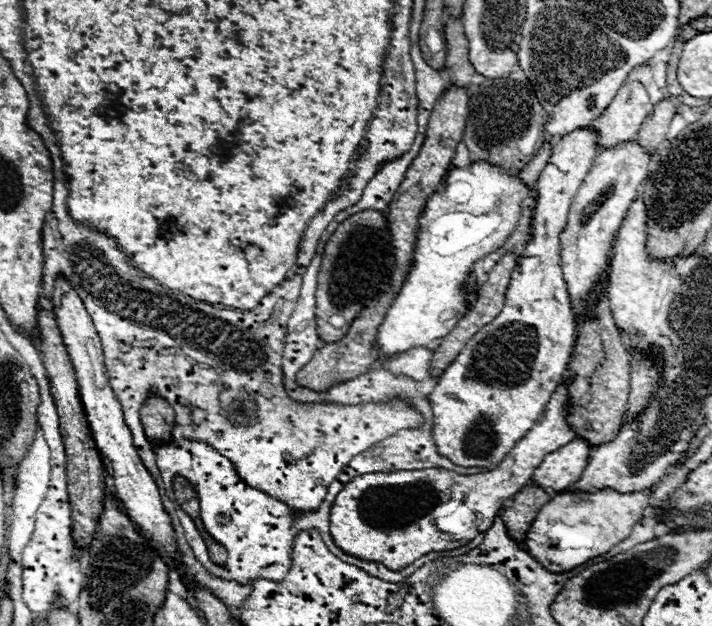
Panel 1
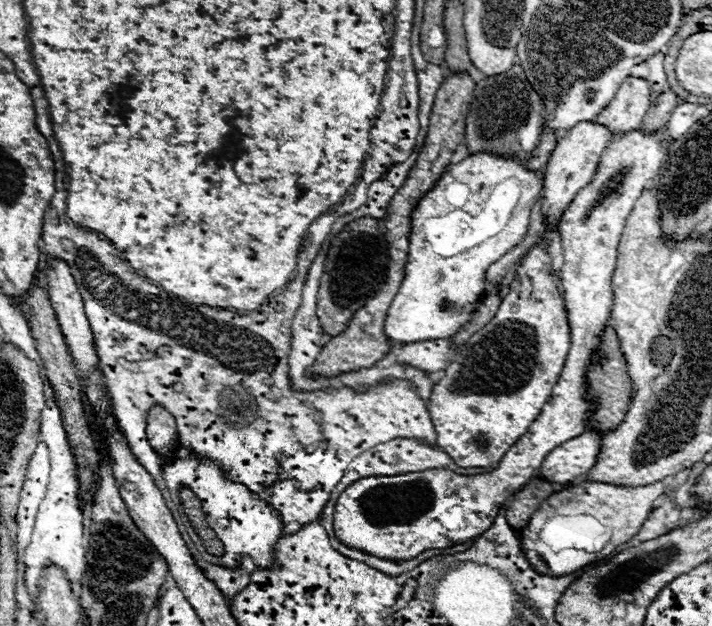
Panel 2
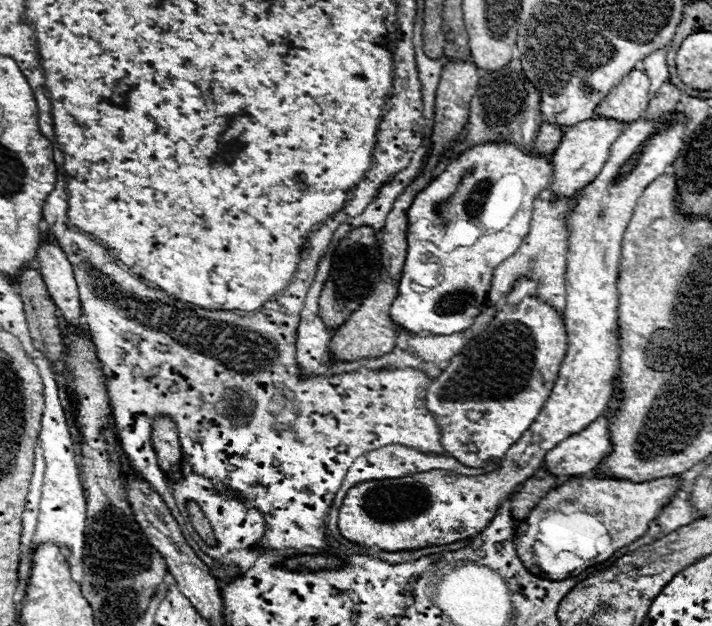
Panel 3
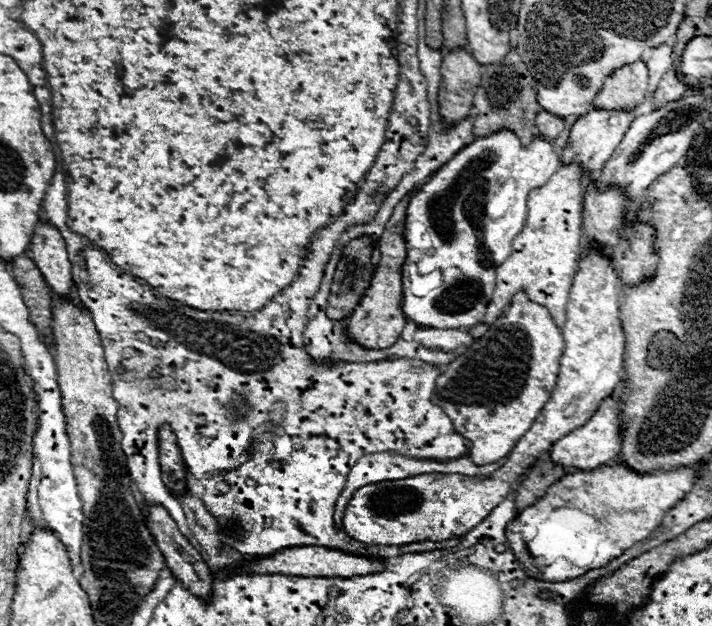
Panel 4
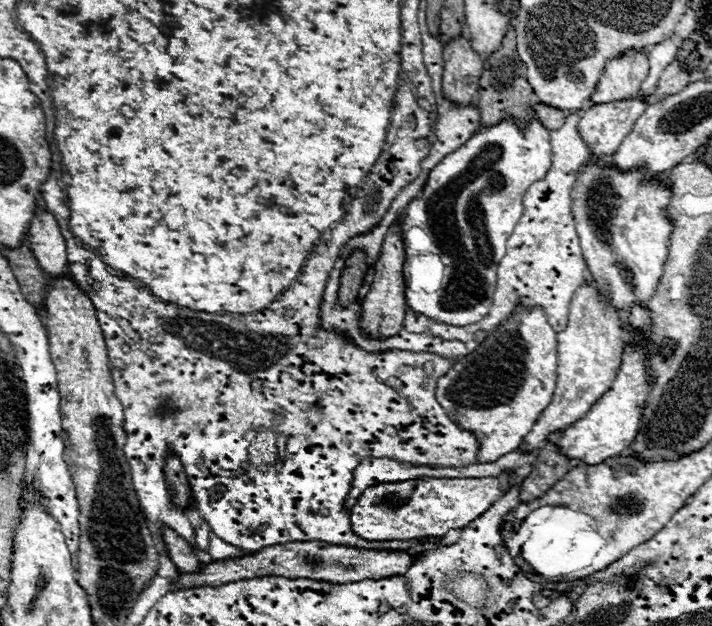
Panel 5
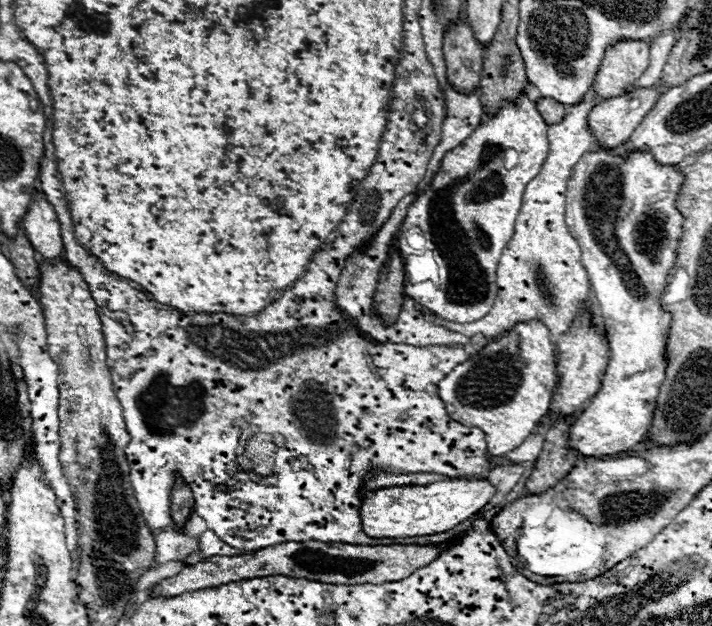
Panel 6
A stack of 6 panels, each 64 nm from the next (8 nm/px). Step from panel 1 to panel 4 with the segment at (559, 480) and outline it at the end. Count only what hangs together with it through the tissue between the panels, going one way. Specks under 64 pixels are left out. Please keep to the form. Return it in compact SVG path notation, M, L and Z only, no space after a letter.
M606 398L606 402L602 402L602 406L598 408L598 412L594 414L594 418L590 418L590 422L586 422L586 426L572 430L572 434L568 434L566 438L560 438L552 450L550 450L550 458L560 464L564 470L576 468L576 470L594 470L598 466L604 466L606 462L614 460L616 454L620 452L620 444L622 444L622 436L618 430L618 402L614 398Z

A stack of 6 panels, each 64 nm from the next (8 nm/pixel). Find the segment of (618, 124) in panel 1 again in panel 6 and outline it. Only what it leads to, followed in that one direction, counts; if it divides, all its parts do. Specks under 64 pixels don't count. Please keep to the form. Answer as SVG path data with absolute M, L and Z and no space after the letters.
M620 42L606 50L598 78L594 82L594 92L598 98L608 100L628 92L630 86L648 68L648 42Z

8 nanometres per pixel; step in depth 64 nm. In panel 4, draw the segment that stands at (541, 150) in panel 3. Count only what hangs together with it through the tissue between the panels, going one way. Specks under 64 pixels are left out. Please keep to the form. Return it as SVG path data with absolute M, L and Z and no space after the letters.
M540 110L538 118L536 118L536 128L546 140L554 140L564 130L564 122L560 118L554 118L552 114L546 114L544 110Z

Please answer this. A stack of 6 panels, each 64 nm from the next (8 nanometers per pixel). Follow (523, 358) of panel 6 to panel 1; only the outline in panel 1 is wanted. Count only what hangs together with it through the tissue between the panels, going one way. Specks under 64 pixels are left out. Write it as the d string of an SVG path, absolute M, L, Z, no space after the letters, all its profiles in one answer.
M574 130L574 134L566 134L552 146L552 156L542 170L536 182L536 208L530 226L530 242L520 252L520 258L514 266L506 300L502 312L480 332L476 332L458 358L444 370L434 392L428 396L430 408L434 412L432 438L438 448L438 454L448 458L452 464L462 468L484 466L488 470L496 468L504 456L514 448L514 444L526 436L532 424L542 414L544 406L552 398L558 382L566 374L566 366L570 362L570 352L574 346L574 310L568 294L568 286L562 274L562 244L560 234L566 228L568 212L572 198L576 196L578 186L586 178L592 162L596 158L596 134L586 130Z

